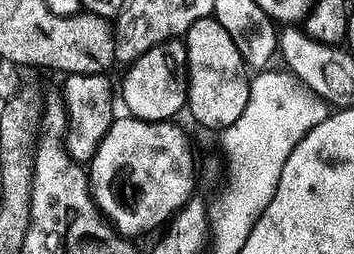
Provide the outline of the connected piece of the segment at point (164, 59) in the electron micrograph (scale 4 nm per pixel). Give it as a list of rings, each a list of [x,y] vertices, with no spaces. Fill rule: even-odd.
[[[182,39],[166,40],[153,46],[145,54],[130,61],[127,73],[123,76],[123,104],[130,115],[138,120],[171,120],[179,111],[183,112],[187,102],[187,56]]]

